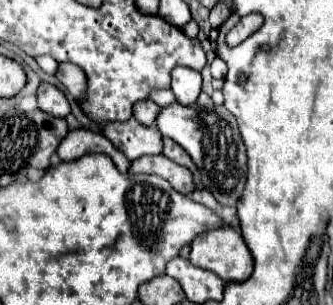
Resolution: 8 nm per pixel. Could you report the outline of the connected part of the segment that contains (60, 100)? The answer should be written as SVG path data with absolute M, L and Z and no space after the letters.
M41 83L39 85L37 101L39 101L39 109L43 109L45 113L55 115L55 117L67 117L69 111L71 111L65 93L51 83Z

